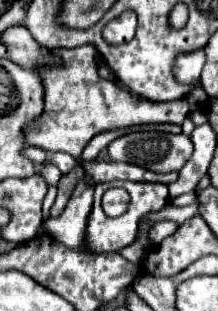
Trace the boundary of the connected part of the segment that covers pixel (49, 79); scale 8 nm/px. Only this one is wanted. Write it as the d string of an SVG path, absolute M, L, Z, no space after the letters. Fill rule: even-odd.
M84 45L76 49L60 49L58 55L64 61L62 69L44 69L44 113L40 119L28 127L26 141L28 145L42 147L44 151L64 151L80 161L80 155L88 141L98 133L134 127L134 125L150 125L150 123L174 123L182 125L184 117L190 113L188 101L166 101L154 103L146 97L134 95L132 91L120 89L114 81L102 79L96 71L96 47Z

